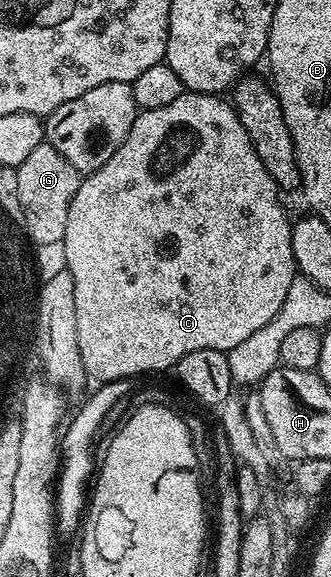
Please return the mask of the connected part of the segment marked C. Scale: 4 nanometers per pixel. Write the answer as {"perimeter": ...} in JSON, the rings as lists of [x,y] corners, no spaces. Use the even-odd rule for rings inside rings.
{"perimeter":[[[182,90],[181,95],[171,101],[171,105],[163,105],[163,109],[141,111],[135,117],[131,133],[127,133],[123,145],[111,153],[111,161],[88,172],[75,193],[75,201],[71,201],[64,237],[65,270],[71,273],[71,281],[75,281],[75,337],[79,340],[83,369],[90,380],[113,383],[116,379],[129,379],[132,375],[145,375],[148,371],[165,371],[168,367],[170,370],[176,368],[180,359],[187,357],[187,353],[195,353],[195,349],[215,349],[228,353],[277,316],[287,292],[291,290],[291,281],[298,278],[291,245],[293,228],[291,218],[281,204],[282,192],[275,185],[271,173],[263,169],[263,161],[259,161],[259,153],[241,116],[232,102],[225,100],[224,103],[223,100],[216,95]]]}

